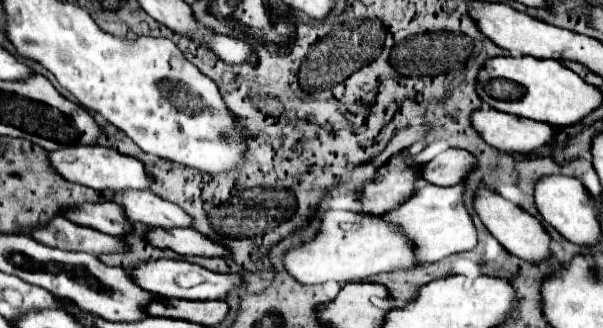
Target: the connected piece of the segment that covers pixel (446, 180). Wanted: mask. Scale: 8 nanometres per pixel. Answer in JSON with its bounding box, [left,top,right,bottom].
[421,149,477,187]

